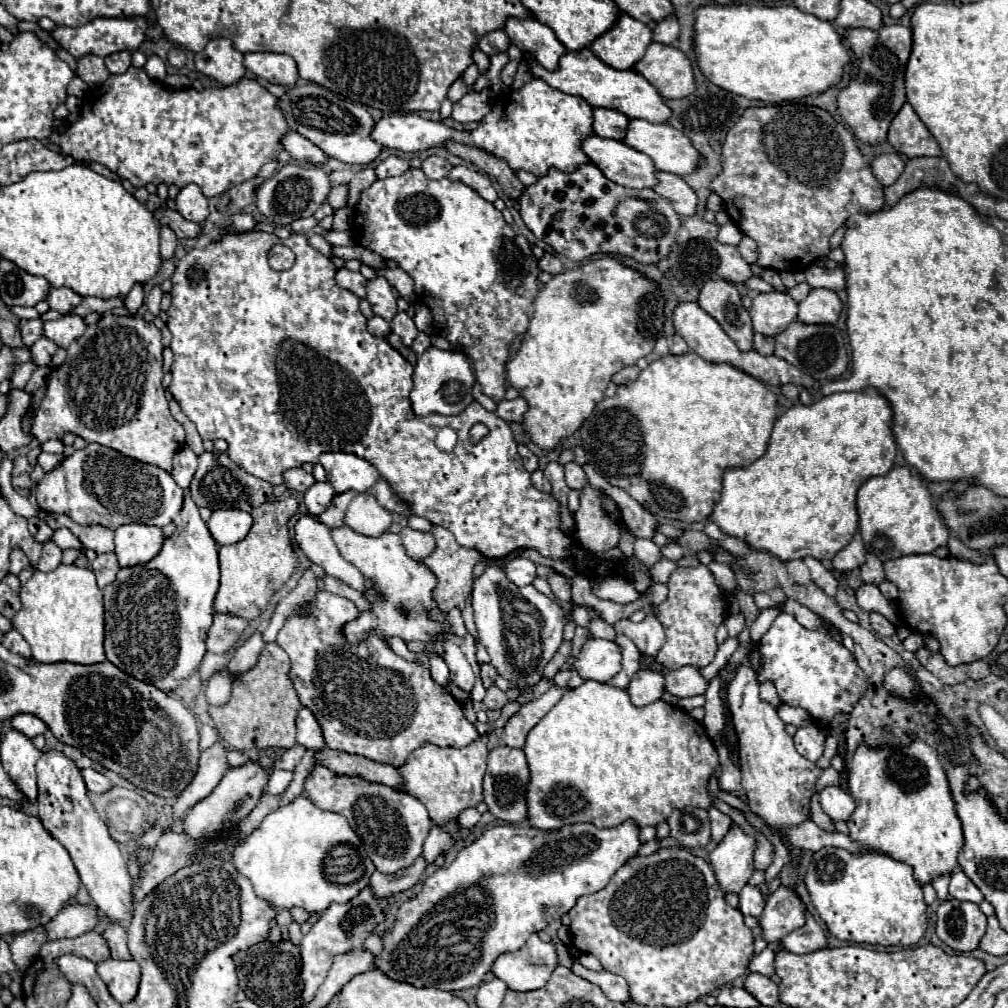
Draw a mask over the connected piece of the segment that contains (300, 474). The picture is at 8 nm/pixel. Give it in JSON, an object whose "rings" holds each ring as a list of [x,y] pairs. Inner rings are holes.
{"rings":[[[289,468],[283,472],[283,480],[285,480],[285,486],[289,490],[295,490],[295,492],[305,492],[305,488],[309,488],[309,484],[315,484],[315,478],[311,474],[307,474],[303,468]]]}

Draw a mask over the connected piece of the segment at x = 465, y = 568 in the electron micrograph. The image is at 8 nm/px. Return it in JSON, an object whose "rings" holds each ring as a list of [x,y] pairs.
{"rings":[[[433,526],[433,528],[431,528],[431,534],[435,536],[437,546],[435,546],[433,554],[429,554],[427,558],[423,558],[423,562],[425,562],[429,568],[433,568],[435,576],[437,576],[437,580],[439,580],[439,582],[437,582],[437,588],[433,590],[433,596],[435,596],[435,600],[437,600],[437,604],[439,604],[439,608],[441,608],[443,612],[449,612],[449,610],[455,608],[455,606],[463,608],[463,606],[465,606],[465,598],[471,594],[471,586],[473,586],[473,566],[475,566],[477,562],[481,562],[483,556],[481,556],[477,550],[461,548],[461,546],[455,542],[455,536],[453,536],[447,528],[443,528],[443,526]]]}

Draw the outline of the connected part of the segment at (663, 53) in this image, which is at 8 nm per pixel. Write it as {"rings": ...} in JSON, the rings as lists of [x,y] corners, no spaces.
{"rings":[[[649,44],[645,56],[635,64],[665,98],[685,98],[695,92],[691,60],[675,46]]]}

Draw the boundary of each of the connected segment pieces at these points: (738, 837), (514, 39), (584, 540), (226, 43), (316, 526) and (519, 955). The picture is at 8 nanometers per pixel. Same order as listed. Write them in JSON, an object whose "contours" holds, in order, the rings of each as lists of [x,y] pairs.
{"contours":[[[[737,824],[729,830],[725,840],[721,840],[711,852],[709,864],[717,876],[717,882],[725,894],[739,894],[753,874],[753,838],[745,836]]],[[[511,18],[507,20],[505,32],[511,38],[511,44],[519,46],[521,52],[533,56],[543,68],[551,72],[557,70],[559,58],[567,52],[567,48],[557,40],[555,32],[535,18]]],[[[589,482],[581,492],[581,506],[573,514],[575,518],[575,540],[589,552],[607,552],[617,548],[621,530],[609,516],[601,510],[599,490]]],[[[213,38],[203,52],[195,54],[195,68],[223,86],[235,84],[245,76],[243,54],[227,38]]],[[[301,514],[293,526],[295,542],[307,554],[307,558],[319,564],[327,574],[347,582],[351,588],[363,592],[371,588],[371,580],[361,576],[353,564],[345,562],[331,538],[331,530],[319,522],[317,516]]],[[[531,934],[527,944],[517,952],[501,954],[491,972],[495,978],[503,980],[509,990],[529,992],[543,988],[557,966],[557,952],[551,942],[543,942],[537,934]]]]}

